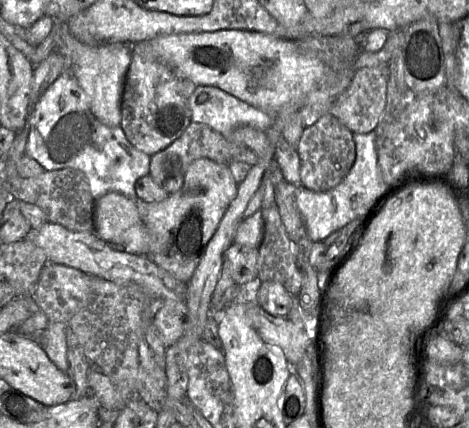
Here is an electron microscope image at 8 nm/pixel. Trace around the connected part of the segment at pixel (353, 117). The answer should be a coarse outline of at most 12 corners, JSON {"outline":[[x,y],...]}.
{"outline":[[385,65],[355,71],[329,114],[353,133],[385,110]]}

